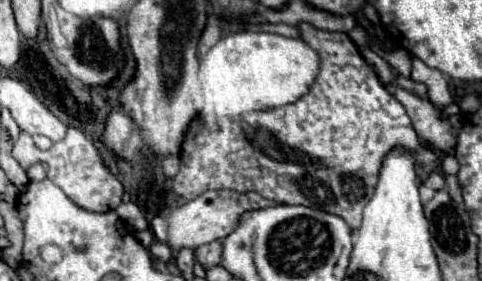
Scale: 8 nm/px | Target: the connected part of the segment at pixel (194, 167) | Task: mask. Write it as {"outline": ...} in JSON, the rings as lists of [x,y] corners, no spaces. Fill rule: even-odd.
{"outline":[[[302,22],[302,40],[308,42],[322,60],[320,74],[310,86],[308,94],[294,104],[286,104],[274,110],[264,110],[256,114],[244,114],[236,122],[212,120],[206,116],[196,116],[182,142],[180,150],[180,170],[172,178],[174,192],[186,200],[194,200],[206,190],[242,190],[256,192],[264,198],[276,200],[280,204],[302,204],[308,208],[318,208],[330,214],[342,216],[352,230],[362,222],[362,210],[372,198],[378,170],[382,158],[394,146],[410,150],[418,162],[418,176],[430,174],[436,166],[436,156],[432,150],[418,142],[418,134],[404,106],[384,88],[384,84],[374,74],[372,66],[362,58],[358,46],[344,32],[324,32]]]}

